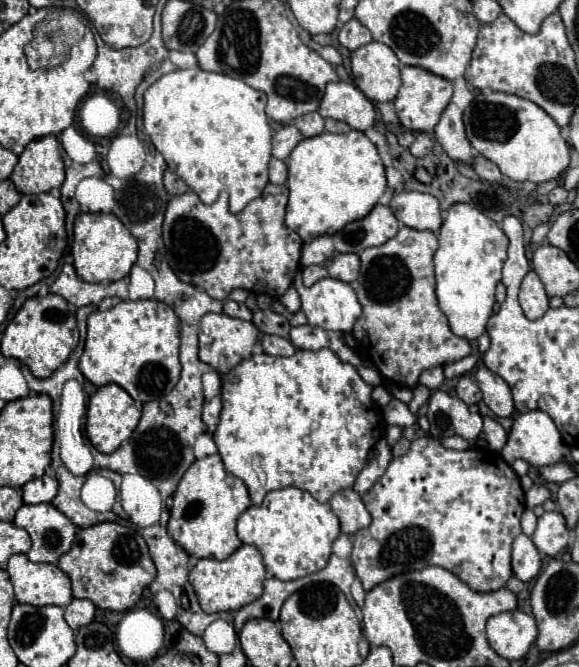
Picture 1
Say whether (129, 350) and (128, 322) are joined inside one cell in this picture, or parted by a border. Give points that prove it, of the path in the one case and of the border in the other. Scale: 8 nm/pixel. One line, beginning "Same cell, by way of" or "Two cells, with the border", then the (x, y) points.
Same cell, by way of (129, 342)

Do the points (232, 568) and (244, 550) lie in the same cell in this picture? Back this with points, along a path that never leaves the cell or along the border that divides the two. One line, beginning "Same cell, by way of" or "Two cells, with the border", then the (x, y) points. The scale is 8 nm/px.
Same cell, by way of (238, 559)

